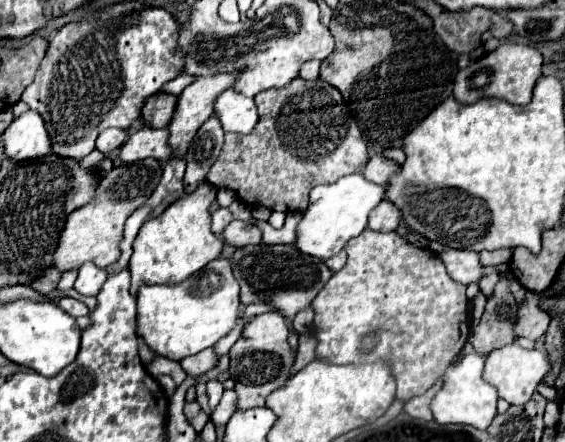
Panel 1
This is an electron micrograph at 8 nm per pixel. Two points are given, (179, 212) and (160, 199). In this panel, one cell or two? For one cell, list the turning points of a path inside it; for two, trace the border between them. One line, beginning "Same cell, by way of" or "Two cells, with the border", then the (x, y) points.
Two cells, with the border (132, 246), (141, 226), (144, 226), (149, 220), (161, 216), (169, 206), (172, 206), (183, 196), (188, 196), (188, 193)

